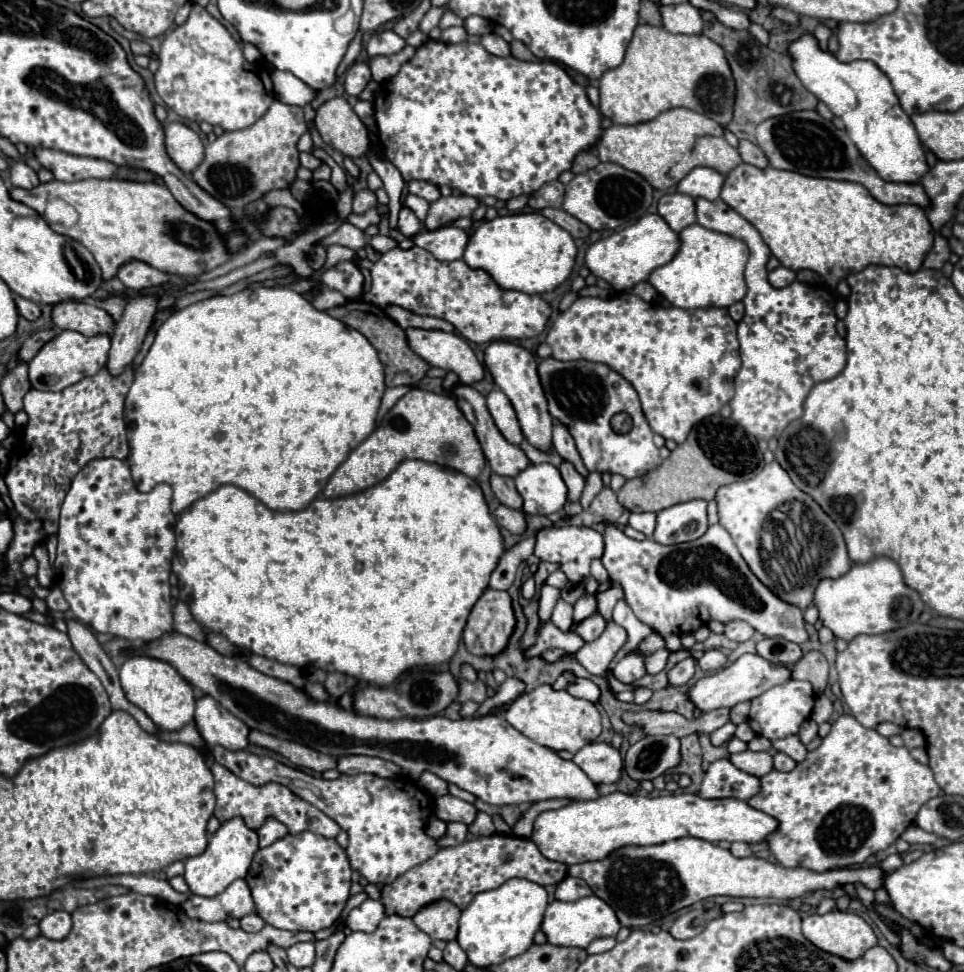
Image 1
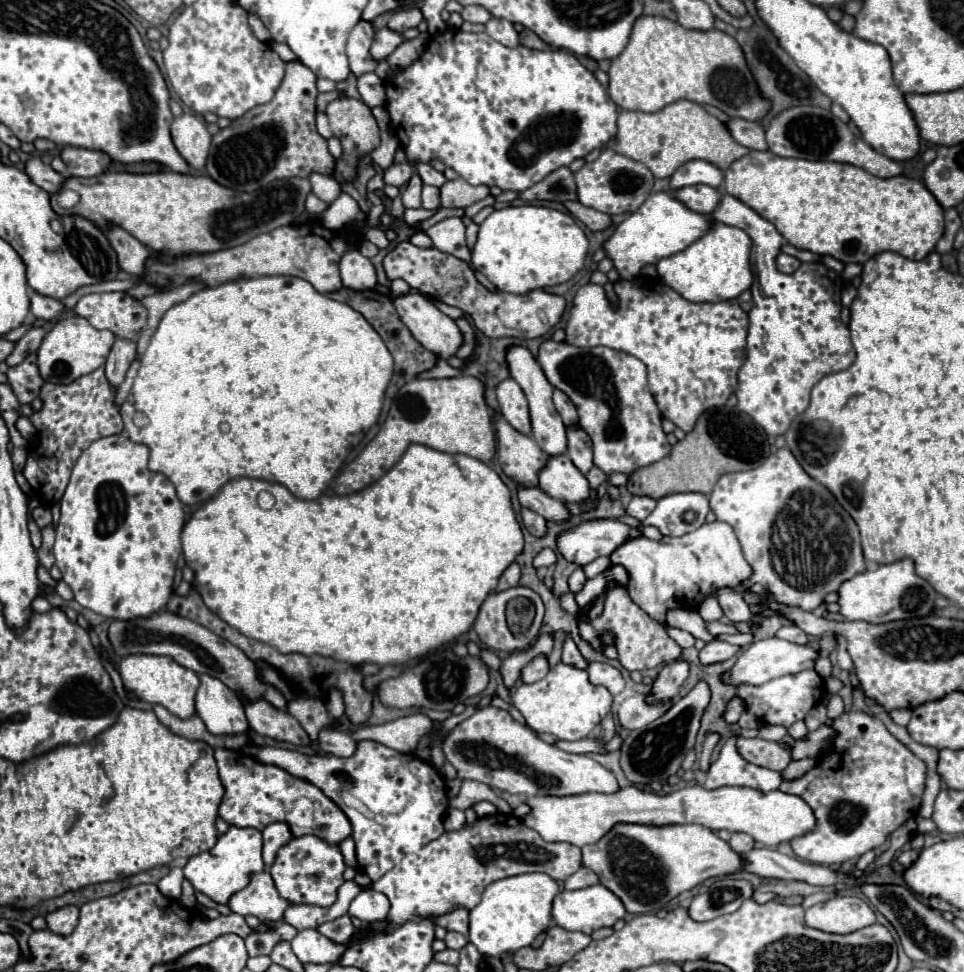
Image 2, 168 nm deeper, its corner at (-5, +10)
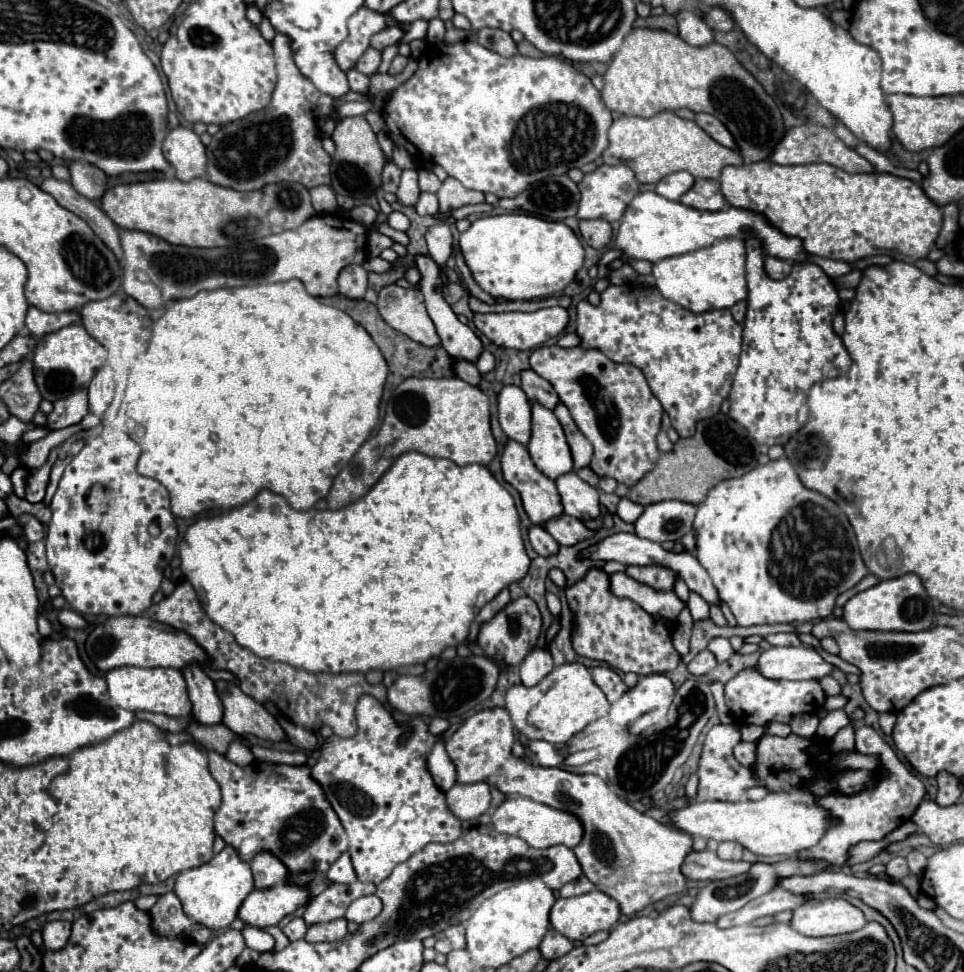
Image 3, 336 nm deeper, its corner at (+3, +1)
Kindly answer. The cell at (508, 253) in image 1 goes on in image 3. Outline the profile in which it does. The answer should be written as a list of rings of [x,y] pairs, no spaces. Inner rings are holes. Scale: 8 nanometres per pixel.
[[[529,214],[479,218],[459,236],[459,246],[475,282],[497,300],[533,300],[557,294],[583,266],[583,246],[569,226]]]

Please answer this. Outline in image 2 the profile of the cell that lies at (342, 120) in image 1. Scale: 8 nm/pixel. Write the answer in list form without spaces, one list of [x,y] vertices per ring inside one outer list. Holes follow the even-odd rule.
[[[341,97],[341,99],[335,99],[327,105],[327,117],[329,117],[329,123],[331,123],[331,129],[333,129],[333,135],[341,139],[341,145],[343,145],[343,155],[337,159],[337,165],[335,165],[335,173],[333,177],[339,181],[339,183],[347,183],[347,181],[355,181],[357,177],[357,163],[367,155],[371,153],[375,147],[379,147],[379,127],[377,127],[377,121],[371,113],[371,109],[361,101],[361,99],[351,99],[351,97]]]

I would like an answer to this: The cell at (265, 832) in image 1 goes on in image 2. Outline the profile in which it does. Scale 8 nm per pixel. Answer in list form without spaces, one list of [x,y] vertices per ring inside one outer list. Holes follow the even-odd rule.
[[[271,823],[269,827],[265,827],[263,831],[263,863],[265,867],[271,867],[275,857],[277,857],[277,851],[287,845],[291,841],[291,831],[285,823]]]

